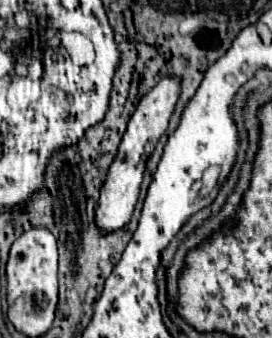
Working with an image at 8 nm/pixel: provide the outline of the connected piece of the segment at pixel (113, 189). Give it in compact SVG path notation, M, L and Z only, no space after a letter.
M162 78L138 104L138 108L134 110L126 134L122 136L122 142L118 146L118 154L116 160L110 164L106 180L100 188L100 196L98 196L98 206L94 210L94 222L98 226L98 230L102 234L110 234L116 232L120 228L124 228L134 212L138 194L140 194L140 184L142 184L142 176L144 176L144 166L146 166L146 158L148 154L154 150L156 142L160 140L160 136L164 134L168 120L174 112L174 104L178 100L178 92L180 92L180 82L174 78Z

